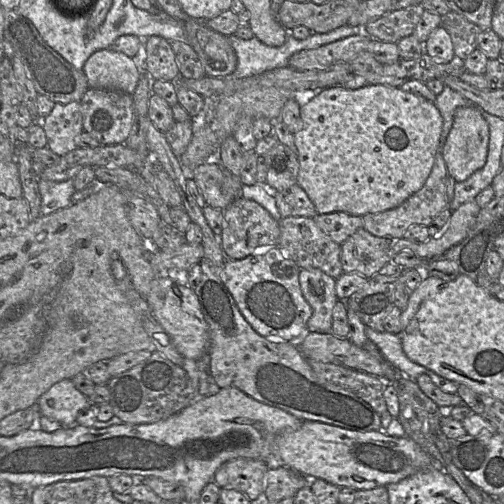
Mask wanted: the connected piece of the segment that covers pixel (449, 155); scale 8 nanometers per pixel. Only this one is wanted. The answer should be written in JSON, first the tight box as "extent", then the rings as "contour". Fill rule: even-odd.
{"extent":[441,105,489,182],"contour":[[[476,105],[459,107],[455,110],[453,125],[441,148],[447,173],[456,182],[468,179],[475,171],[481,169],[487,160],[489,145],[489,125],[482,111]]]}

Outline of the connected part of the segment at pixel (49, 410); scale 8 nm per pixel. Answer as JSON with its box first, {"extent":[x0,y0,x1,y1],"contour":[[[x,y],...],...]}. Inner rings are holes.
{"extent":[36,379,91,426],"contour":[[[63,379],[43,393],[36,405],[40,415],[59,421],[63,426],[73,426],[78,413],[91,403],[71,379]]]}

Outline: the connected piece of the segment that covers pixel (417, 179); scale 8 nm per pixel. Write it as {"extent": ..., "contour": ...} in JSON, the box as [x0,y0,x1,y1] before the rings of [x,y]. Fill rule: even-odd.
{"extent":[294,84,443,216],"contour":[[[375,84],[358,89],[347,89],[341,85],[327,87],[314,91],[305,100],[300,98],[299,104],[301,128],[294,134],[299,161],[297,184],[307,193],[318,214],[346,212],[354,216],[363,216],[368,213],[383,212],[398,207],[425,184],[434,165],[435,156],[440,149],[443,126],[443,118],[433,102],[421,95],[405,92],[400,87]]]}

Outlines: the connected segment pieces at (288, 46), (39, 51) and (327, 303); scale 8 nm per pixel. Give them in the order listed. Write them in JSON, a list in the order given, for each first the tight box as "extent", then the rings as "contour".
[{"extent":[228,25,364,78],"contour":[[[345,25],[324,34],[312,33],[310,37],[304,40],[296,39],[288,32],[285,43],[279,47],[267,46],[255,36],[249,40],[245,40],[237,37],[236,35],[230,35],[228,36],[229,43],[237,55],[237,67],[232,75],[236,78],[245,78],[256,74],[261,74],[276,68],[286,67],[288,66],[289,59],[295,53],[302,50],[315,49],[320,46],[335,42],[337,40],[354,36],[356,34],[359,34],[360,30],[364,32],[363,27]]]},{"extent":[3,9,90,104],"contour":[[[3,9],[4,39],[9,41],[14,55],[20,58],[27,76],[32,81],[36,91],[54,103],[67,104],[80,101],[90,88],[84,71],[79,71],[51,48],[35,25],[26,17],[14,10]]]},{"extent":[299,269,338,333],"contour":[[[301,269],[299,284],[303,297],[313,311],[307,322],[308,331],[329,333],[333,307],[338,300],[335,279],[320,269]]]}]

